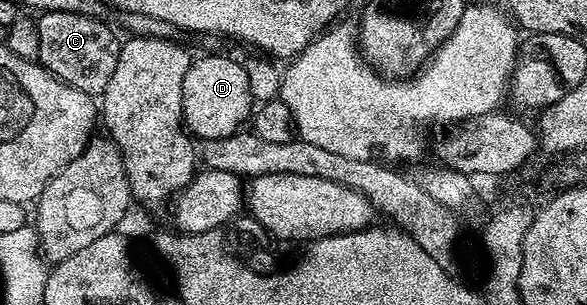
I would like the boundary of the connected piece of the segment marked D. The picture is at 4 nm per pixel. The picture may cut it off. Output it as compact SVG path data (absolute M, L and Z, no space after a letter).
M201 57L197 61L196 58L190 64L187 75L183 75L183 111L181 115L186 130L194 138L205 141L231 136L250 120L254 109L255 100L248 87L247 71L244 70L240 60L232 61L229 57Z

